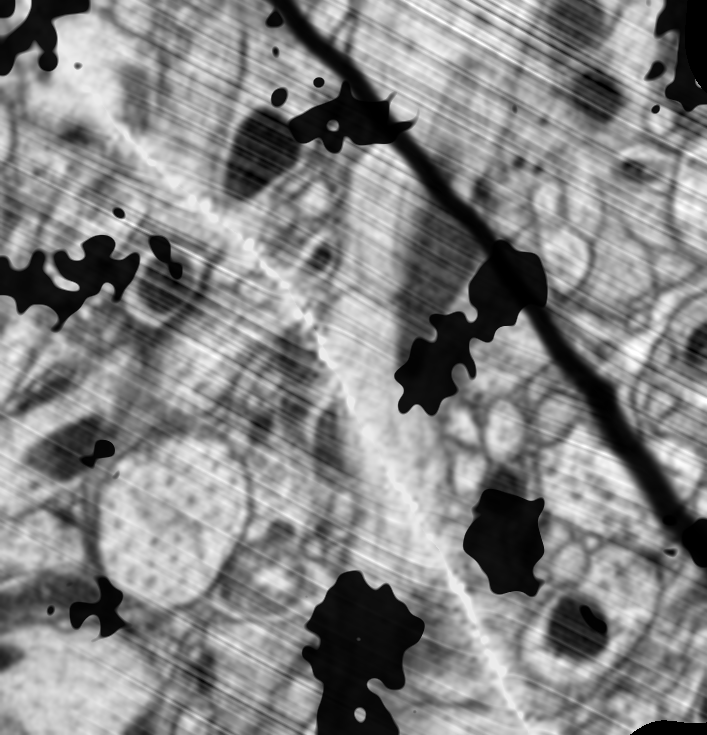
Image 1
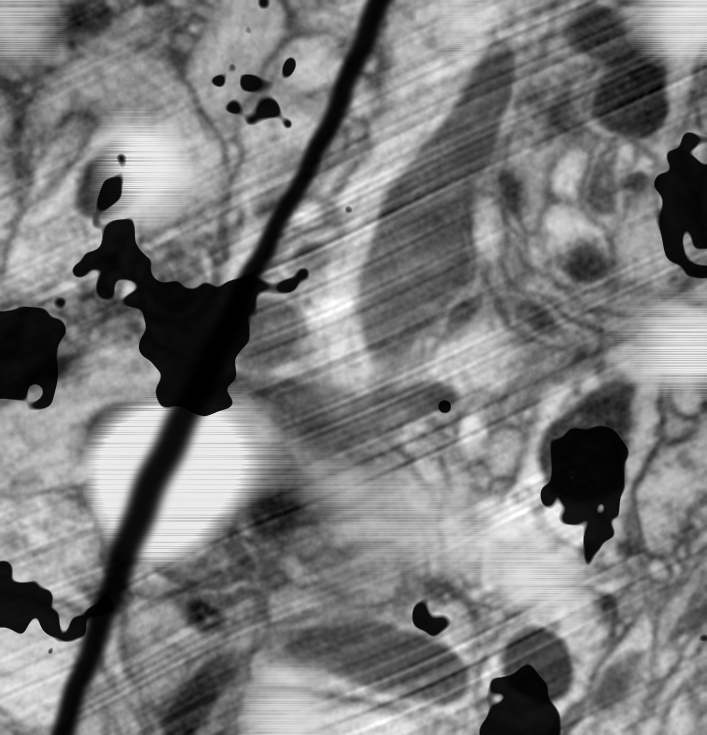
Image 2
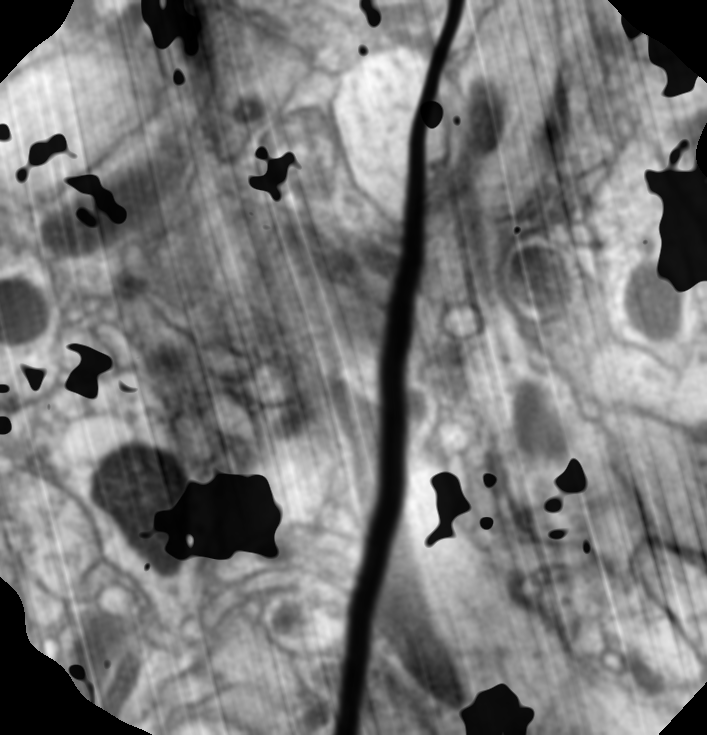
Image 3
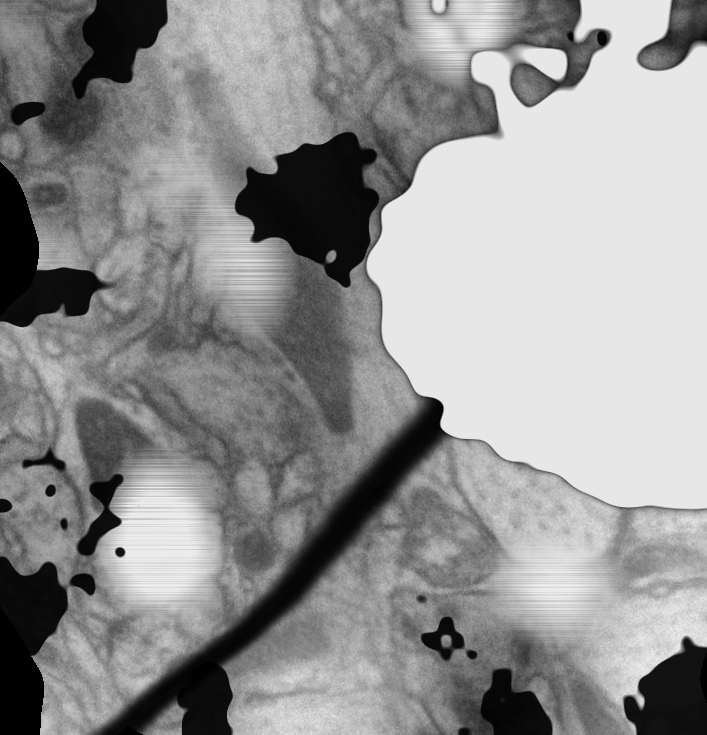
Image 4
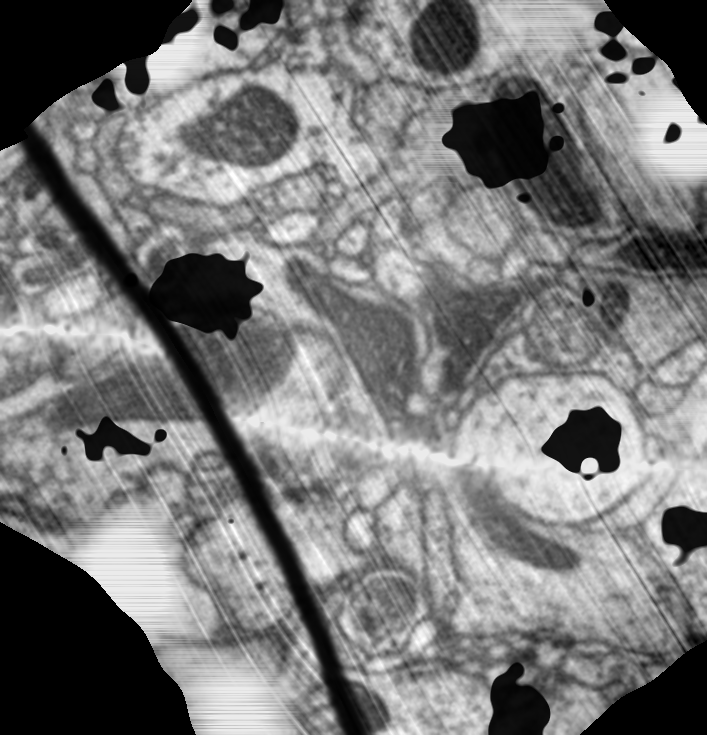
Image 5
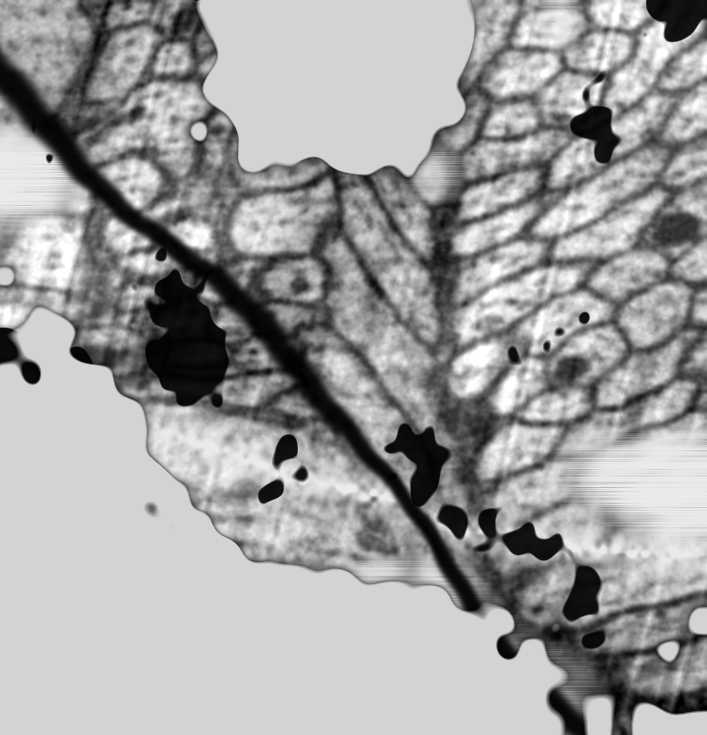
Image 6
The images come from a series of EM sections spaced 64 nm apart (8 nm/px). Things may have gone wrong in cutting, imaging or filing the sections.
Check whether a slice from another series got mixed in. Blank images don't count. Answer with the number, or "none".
6

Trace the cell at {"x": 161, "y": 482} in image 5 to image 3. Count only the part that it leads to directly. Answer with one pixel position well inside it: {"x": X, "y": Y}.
{"x": 514, "y": 559}

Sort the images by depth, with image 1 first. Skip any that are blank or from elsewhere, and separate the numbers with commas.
1, 4, 3, 2, 5

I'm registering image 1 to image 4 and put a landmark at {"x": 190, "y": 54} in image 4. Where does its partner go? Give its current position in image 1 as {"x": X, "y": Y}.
{"x": 478, "y": 39}

